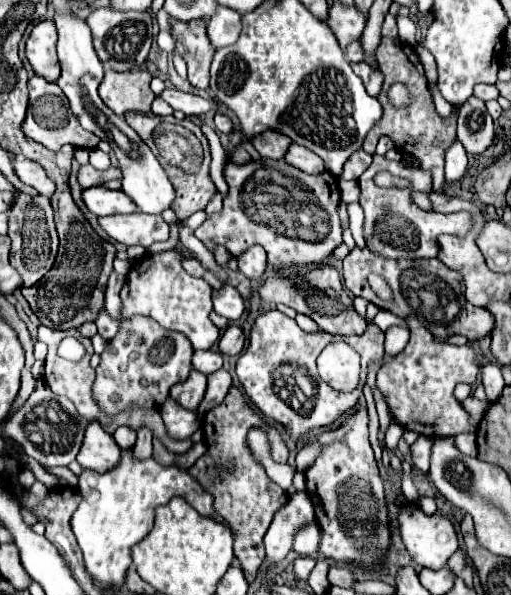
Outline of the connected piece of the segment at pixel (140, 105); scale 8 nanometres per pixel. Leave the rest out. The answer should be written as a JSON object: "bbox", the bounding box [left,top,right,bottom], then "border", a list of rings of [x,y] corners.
{"bbox":[99,69,155,115],"border":[[[147,69],[117,73],[105,71],[105,79],[99,85],[99,95],[109,109],[117,115],[125,115],[127,111],[151,111],[151,101],[155,99],[149,89],[153,75]]]}

